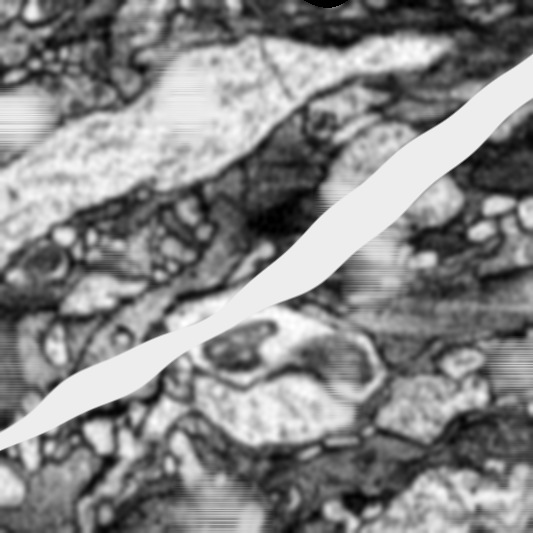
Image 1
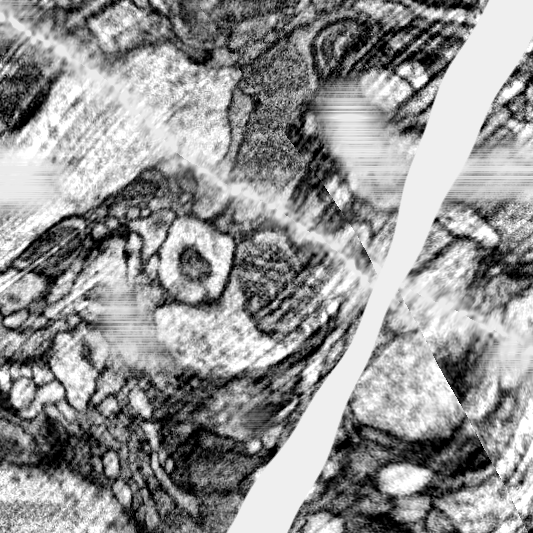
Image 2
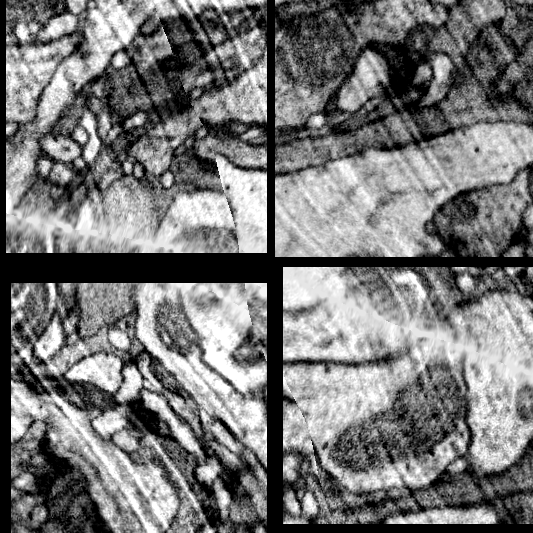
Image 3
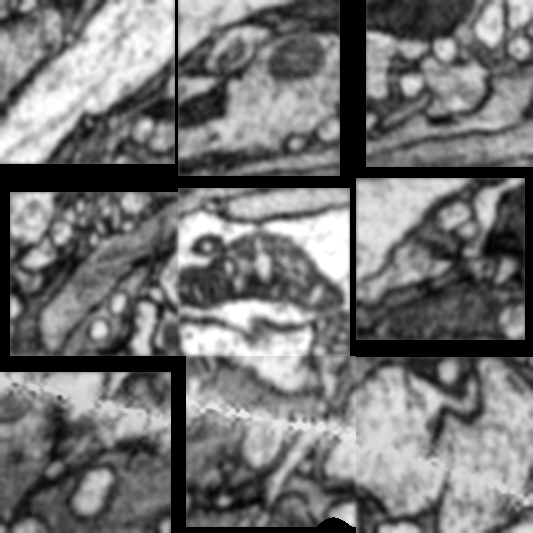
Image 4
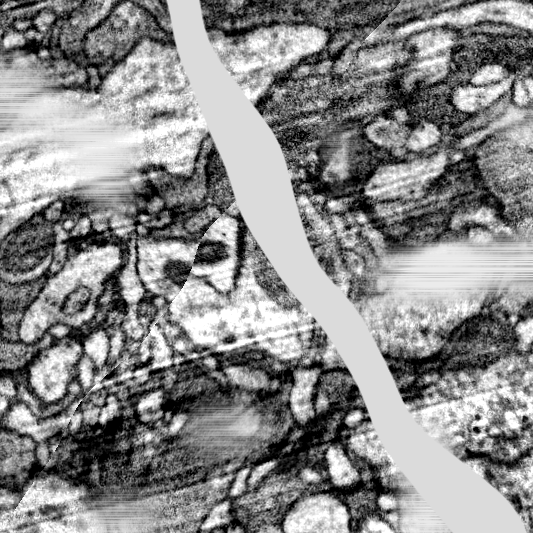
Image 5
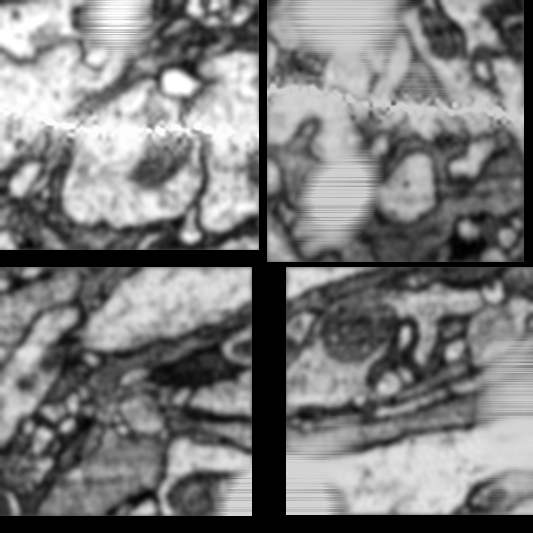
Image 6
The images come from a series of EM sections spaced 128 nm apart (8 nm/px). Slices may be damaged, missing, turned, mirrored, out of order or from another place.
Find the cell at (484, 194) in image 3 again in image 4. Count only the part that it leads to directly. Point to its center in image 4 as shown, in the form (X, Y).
(456, 213)

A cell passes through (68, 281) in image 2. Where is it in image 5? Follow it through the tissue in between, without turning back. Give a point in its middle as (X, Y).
(62, 240)

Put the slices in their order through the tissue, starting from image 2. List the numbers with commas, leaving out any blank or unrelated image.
2, 5, 1, 4, 6, 3

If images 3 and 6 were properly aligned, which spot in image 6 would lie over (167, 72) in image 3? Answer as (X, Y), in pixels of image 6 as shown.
(147, 330)

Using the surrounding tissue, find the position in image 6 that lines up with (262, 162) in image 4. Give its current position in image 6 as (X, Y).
(336, 422)

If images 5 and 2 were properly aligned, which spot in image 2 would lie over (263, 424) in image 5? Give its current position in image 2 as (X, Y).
(255, 452)

